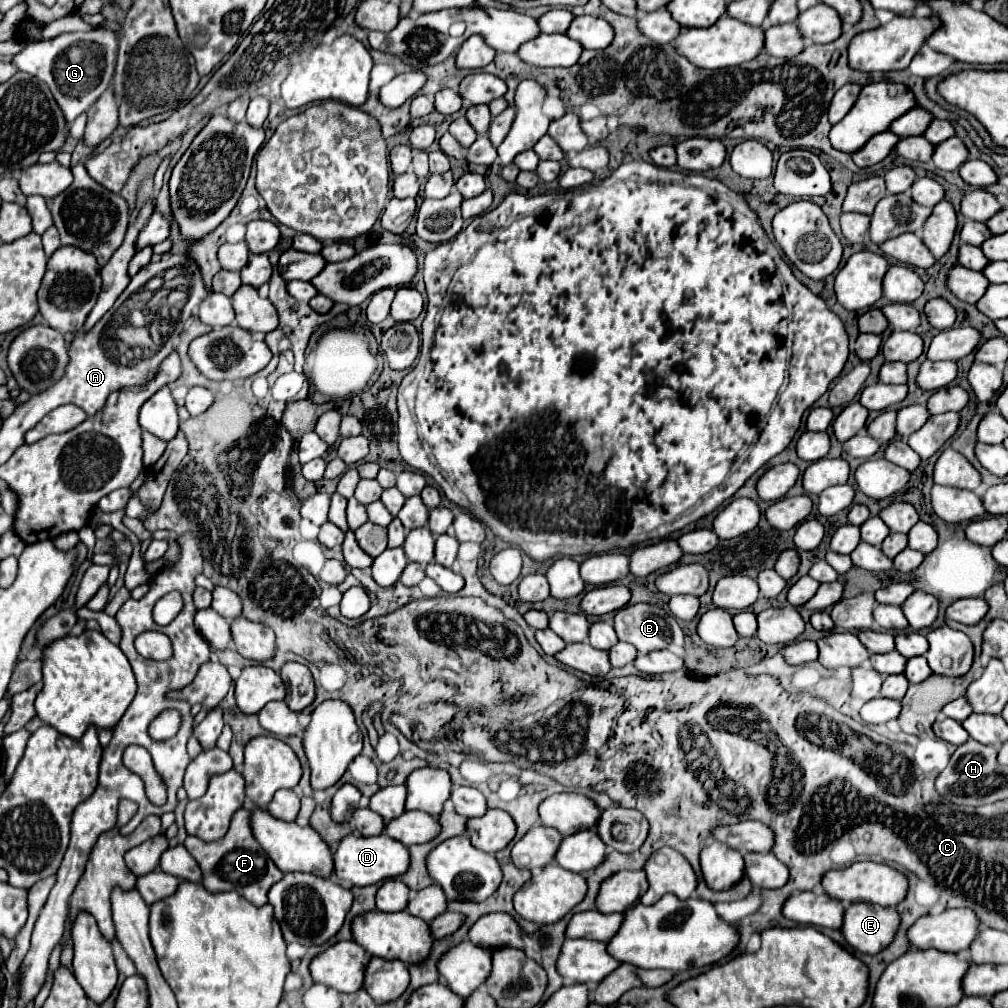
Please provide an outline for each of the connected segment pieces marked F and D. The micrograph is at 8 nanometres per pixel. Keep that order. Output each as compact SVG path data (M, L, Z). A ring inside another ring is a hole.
M238 809L234 813L230 829L220 841L206 843L198 837L188 837L184 841L184 847L198 861L198 865L204 873L202 885L208 891L212 891L212 893L238 891L256 907L262 907L264 903L268 903L266 895L268 895L270 887L284 877L284 873L280 873L280 869L274 865L274 861L268 857L268 853L254 839L252 827L250 827L250 809Z
M350 833L340 841L340 847L334 857L334 865L336 865L334 869L336 879L346 879L352 881L352 885L364 887L364 885L374 885L378 881L404 875L410 867L410 851L400 841L390 839L384 833L378 837L362 837L358 833Z

